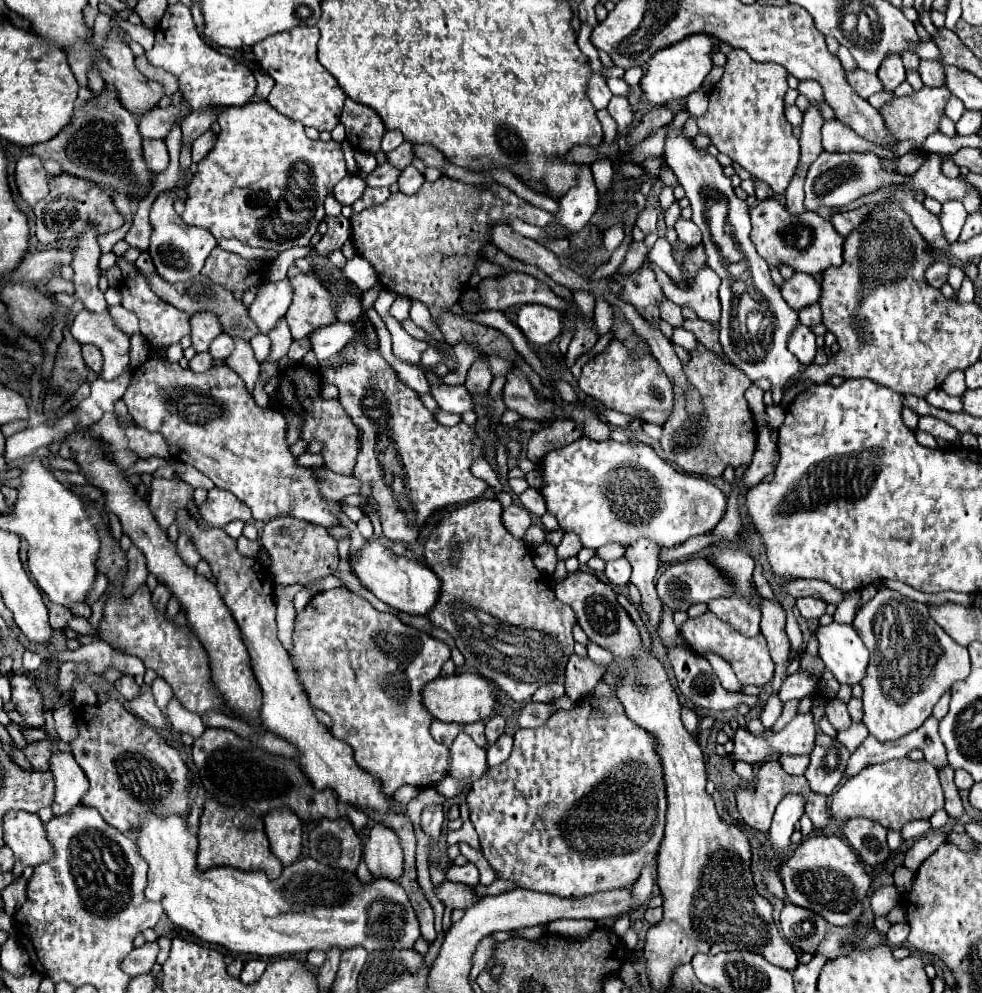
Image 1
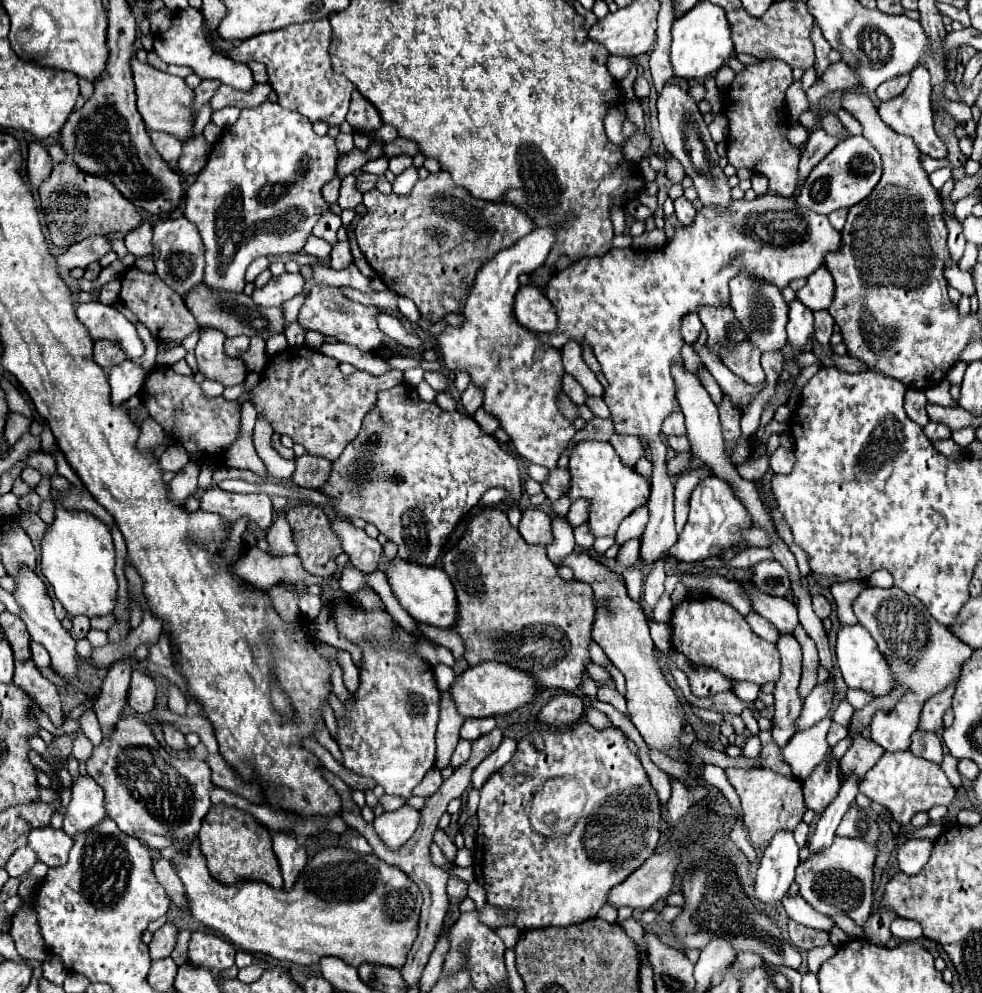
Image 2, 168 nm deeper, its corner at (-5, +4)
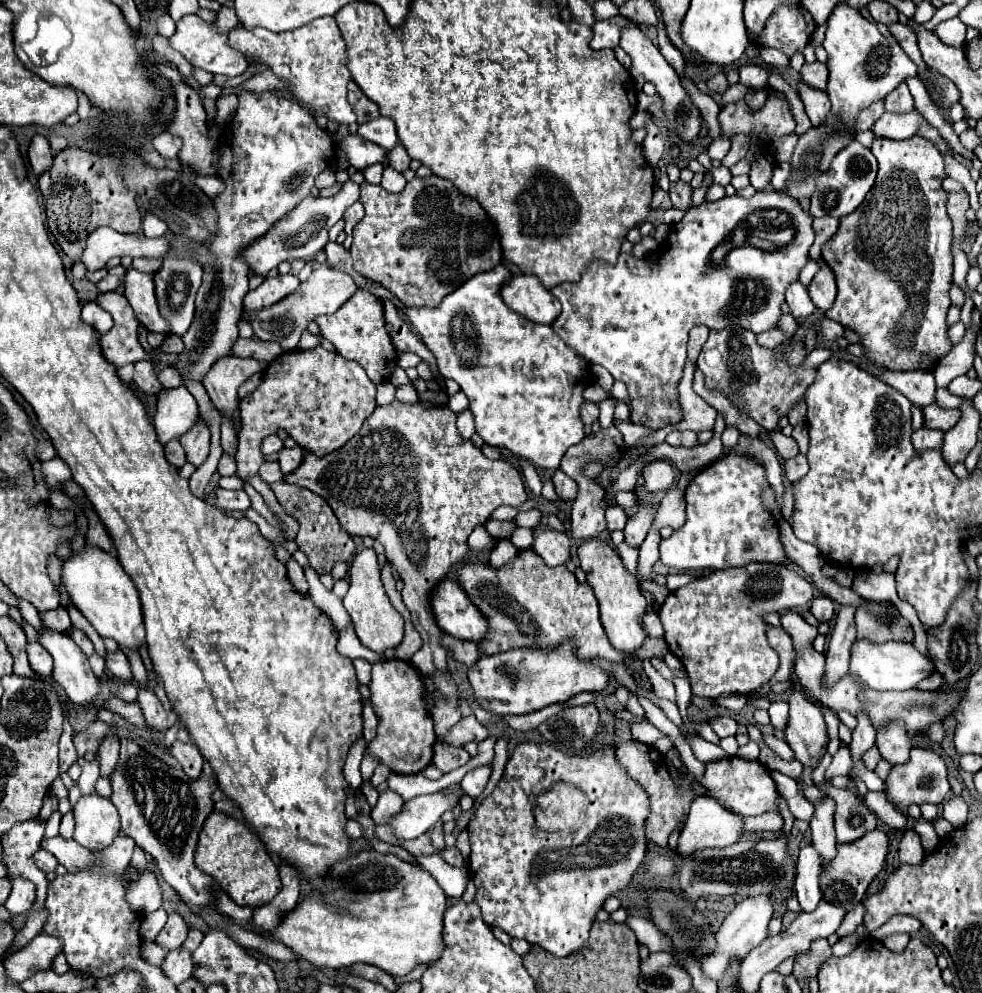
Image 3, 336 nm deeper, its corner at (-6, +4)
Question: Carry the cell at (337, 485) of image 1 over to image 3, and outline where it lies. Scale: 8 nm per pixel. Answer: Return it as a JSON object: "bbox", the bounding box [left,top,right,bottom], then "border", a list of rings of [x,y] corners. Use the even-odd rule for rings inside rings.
{"bbox":[279,446,303,474],"border":[[[295,446],[295,448],[283,448],[279,452],[279,466],[281,466],[281,472],[283,474],[291,474],[295,472],[295,468],[299,468],[299,464],[303,462],[303,448],[301,446]]]}

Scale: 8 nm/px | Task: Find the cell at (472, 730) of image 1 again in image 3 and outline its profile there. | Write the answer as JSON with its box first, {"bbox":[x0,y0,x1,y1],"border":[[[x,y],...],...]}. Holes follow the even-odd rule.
{"bbox":[445,714,489,746],"border":[[[471,714],[467,718],[461,718],[447,734],[445,742],[453,744],[453,746],[463,746],[465,742],[481,742],[489,736],[489,730],[477,722],[477,718]]]}

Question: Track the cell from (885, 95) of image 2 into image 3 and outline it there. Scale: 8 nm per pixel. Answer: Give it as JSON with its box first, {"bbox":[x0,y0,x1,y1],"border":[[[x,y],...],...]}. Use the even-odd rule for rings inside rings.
{"bbox":[885,84,913,112],"border":[[[899,84],[899,88],[895,88],[893,92],[889,92],[885,96],[885,110],[887,112],[909,112],[913,110],[913,96],[907,88],[907,84]]]}

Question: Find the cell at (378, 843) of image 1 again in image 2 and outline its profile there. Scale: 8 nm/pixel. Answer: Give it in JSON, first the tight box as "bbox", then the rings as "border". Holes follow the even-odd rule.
{"bbox":[374,804,420,850],"border":[[[404,804],[394,812],[382,812],[374,818],[374,830],[390,850],[398,850],[418,828],[420,810]]]}

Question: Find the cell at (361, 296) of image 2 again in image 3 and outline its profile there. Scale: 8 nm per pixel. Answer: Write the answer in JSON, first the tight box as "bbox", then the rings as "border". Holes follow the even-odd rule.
{"bbox":[247,264,357,350],"border":[[[319,264],[313,270],[311,278],[307,282],[299,284],[299,288],[291,296],[285,296],[283,300],[279,300],[279,304],[273,304],[271,308],[263,308],[259,312],[249,312],[247,320],[251,320],[253,332],[259,340],[277,342],[277,344],[281,344],[283,350],[295,350],[307,324],[321,314],[333,314],[335,310],[339,310],[339,306],[345,304],[355,294],[355,290],[357,290],[355,280],[349,274],[341,274],[333,268],[329,268],[327,264]]]}

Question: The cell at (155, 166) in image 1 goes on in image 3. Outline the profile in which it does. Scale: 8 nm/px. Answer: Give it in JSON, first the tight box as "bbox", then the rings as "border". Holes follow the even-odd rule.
{"bbox":[153,132,181,158],"border":[[[161,132],[159,136],[153,138],[153,146],[163,158],[177,158],[181,150],[181,140],[169,132]]]}

